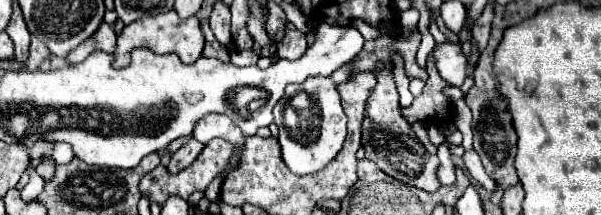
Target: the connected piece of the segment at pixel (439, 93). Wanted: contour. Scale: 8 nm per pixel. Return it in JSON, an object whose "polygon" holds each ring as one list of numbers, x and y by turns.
{"polygon":[[429,57,427,63,429,79,423,87,423,93,413,99,413,105,409,109,403,109,403,115,409,119,409,123,415,121,449,121,451,119,451,103,443,97,443,87,447,85,433,67,433,59]]}

